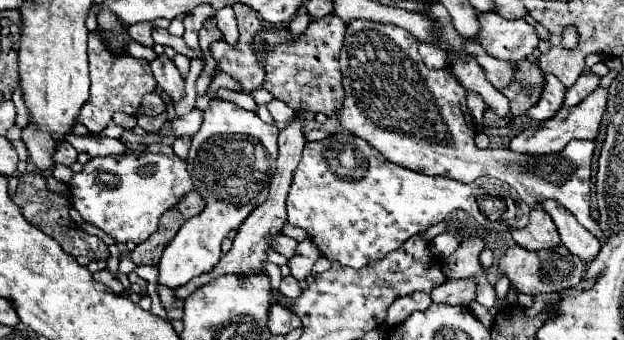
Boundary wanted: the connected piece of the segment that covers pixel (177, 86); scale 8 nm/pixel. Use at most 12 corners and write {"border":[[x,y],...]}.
{"border":[[165,53],[151,61],[157,85],[179,101],[185,93],[175,63]]}

